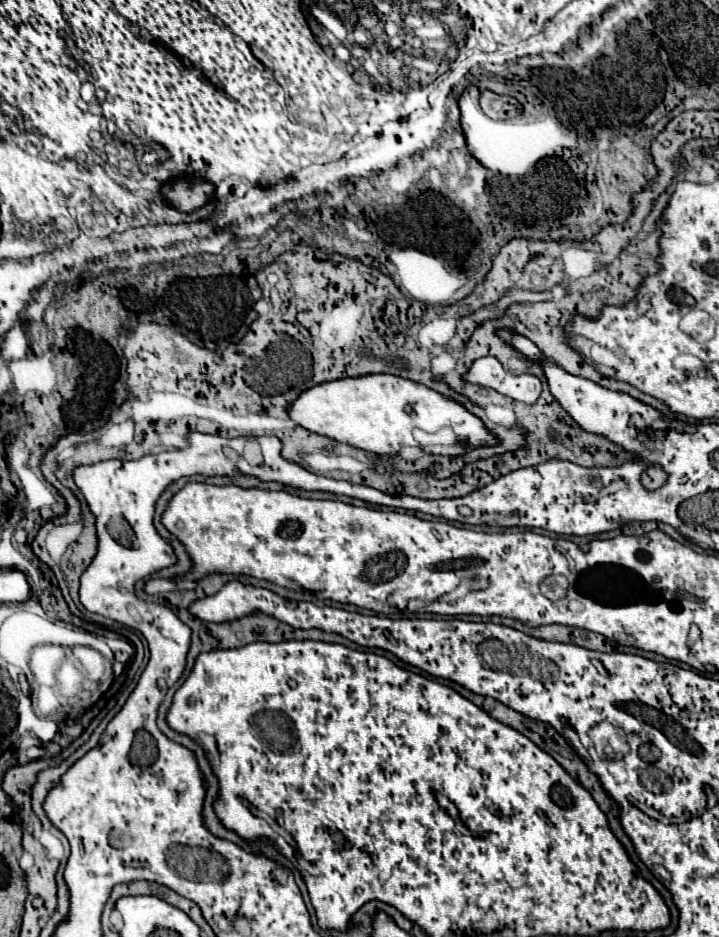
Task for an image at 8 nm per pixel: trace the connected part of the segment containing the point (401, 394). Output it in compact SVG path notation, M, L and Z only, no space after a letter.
M384 373L344 377L304 389L294 399L294 403L288 405L288 417L312 433L326 435L334 441L342 441L380 455L394 455L400 445L416 445L416 439L412 437L414 427L428 433L450 427L456 435L456 441L452 445L442 445L442 455L460 455L466 451L466 447L496 443L482 421L470 415L460 403L450 401L420 383Z

